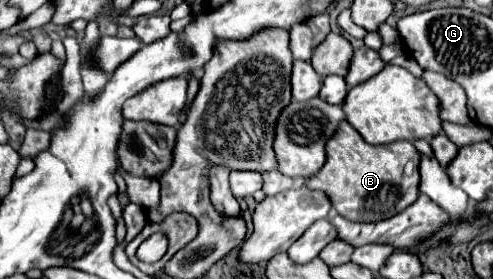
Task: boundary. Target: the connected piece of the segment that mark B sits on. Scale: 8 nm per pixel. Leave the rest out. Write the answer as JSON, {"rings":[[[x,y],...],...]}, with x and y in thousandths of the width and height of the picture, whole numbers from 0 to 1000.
{"rings":[[[694,437],[661,516],[661,588],[625,645],[625,674],[665,688],[677,753],[714,796],[767,796],[824,753],[848,710],[852,552],[836,509],[751,523],[730,473]]]}

